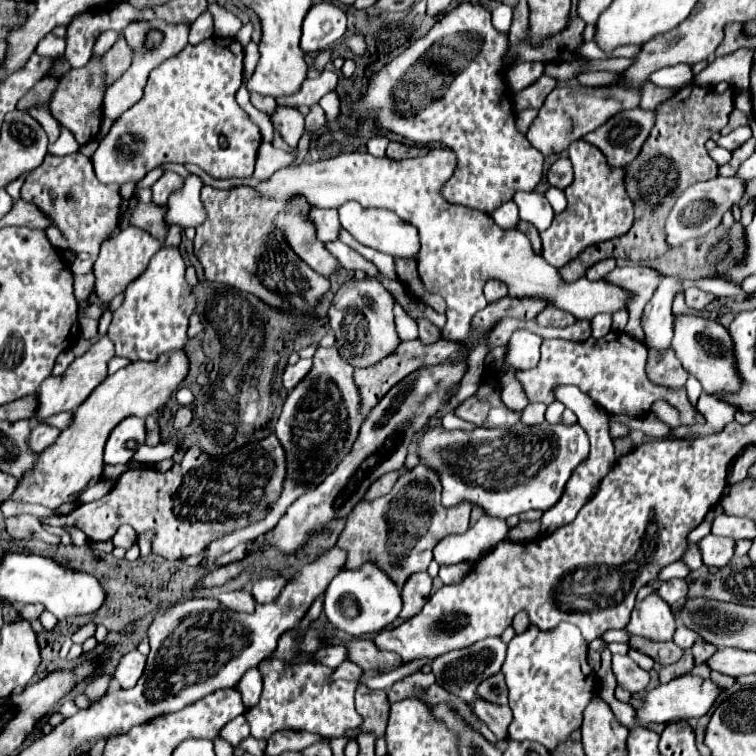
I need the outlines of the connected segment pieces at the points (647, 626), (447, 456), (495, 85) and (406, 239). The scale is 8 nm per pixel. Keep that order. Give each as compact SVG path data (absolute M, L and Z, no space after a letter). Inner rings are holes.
M648 595L644 601L636 603L626 631L652 641L672 641L676 621L670 605L658 595Z
M516 423L512 429L476 429L472 433L464 431L446 431L444 427L434 427L424 433L418 443L420 459L432 467L442 479L442 505L452 507L462 499L470 503L478 503L492 517L510 517L520 515L530 509L550 509L560 499L564 485L574 471L574 467L588 457L590 443L588 433L580 425L566 427L562 423L550 425L524 425Z
M462 3L448 11L422 39L414 41L400 57L392 59L378 71L368 85L368 91L354 103L358 115L378 109L376 121L380 127L414 139L416 143L442 143L458 157L458 167L444 187L444 197L450 203L460 203L470 209L492 213L502 203L510 201L516 191L532 191L542 179L544 157L536 151L516 127L516 109L512 105L512 91L502 79L502 55L508 51L508 35L496 31L490 21L490 11L484 5ZM438 79L452 79L448 91L438 97Z
M350 203L348 205L342 205L338 209L340 213L340 223L342 227L356 239L360 241L362 245L368 245L368 247L374 247L382 253L388 253L392 257L410 257L414 259L418 249L420 249L420 243L418 243L418 231L404 223L398 215L394 215L392 211L386 211L386 209L366 209L358 203Z

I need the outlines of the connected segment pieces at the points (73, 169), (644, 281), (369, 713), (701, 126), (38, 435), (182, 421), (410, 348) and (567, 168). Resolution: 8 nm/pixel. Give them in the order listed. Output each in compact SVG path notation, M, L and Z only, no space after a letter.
M80 151L64 157L48 153L44 163L26 175L22 185L22 199L34 203L40 211L44 211L44 215L52 219L74 253L86 251L92 257L98 255L100 243L118 227L124 203L120 185L100 183L92 171L92 159Z
M638 263L638 265L628 265L628 267L616 267L604 279L614 285L620 285L626 291L632 291L636 295L636 299L632 299L632 303L628 303L630 321L624 331L634 339L643 341L644 331L642 331L640 315L644 311L644 305L652 299L658 283L662 279L660 271L656 271L654 267L648 267L644 263Z
M358 685L356 689L356 711L364 717L364 723L358 731L374 731L376 737L384 735L384 727L388 721L388 699L386 691L372 691L366 685Z
M690 85L690 87L682 87L674 97L670 97L668 101L660 103L656 107L656 113L660 115L658 123L654 125L650 137L646 139L640 155L626 167L626 191L630 195L630 199L634 199L634 209L636 209L636 219L634 219L634 225L630 227L628 233L612 239L612 241L604 241L604 243L596 243L592 247L588 247L584 253L580 253L580 261L574 259L570 261L566 267L560 269L562 277L566 281L576 281L580 279L588 267L592 267L594 263L602 261L602 259L630 259L630 261L652 261L660 255L664 255L670 247L668 247L668 241L664 239L664 223L668 219L668 211L672 211L676 199L694 183L702 181L702 179L712 179L712 177L718 177L718 163L708 155L706 151L706 141L718 131L722 131L728 123L728 117L734 109L734 91L728 89L724 95L718 95L716 91L712 89L704 89L704 87L698 87L698 85Z
M32 421L32 435L30 435L30 445L34 451L44 451L44 447L50 447L50 443L54 443L54 439L60 435L60 429L46 425L46 423L38 423Z
M180 407L176 417L174 417L174 429L188 429L192 425L192 409L190 407Z
M440 337L436 343L420 343L420 339L402 341L400 347L390 357L382 359L380 363L376 363L372 367L356 369L354 371L354 383L356 383L358 391L360 391L360 411L364 411L364 415L368 415L370 409L380 401L380 397L384 397L386 391L392 389L406 375L410 375L412 371L416 371L422 365L436 365L436 363L456 355L462 347L464 347L464 343L448 343L448 339L444 339L444 337Z
M560 157L548 171L548 183L558 187L558 189L566 189L572 183L572 163L568 157Z

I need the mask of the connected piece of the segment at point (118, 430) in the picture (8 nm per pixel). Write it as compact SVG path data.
M128 417L120 421L106 443L104 451L104 463L128 463L130 457L136 453L138 447L142 447L146 441L146 423L140 417Z

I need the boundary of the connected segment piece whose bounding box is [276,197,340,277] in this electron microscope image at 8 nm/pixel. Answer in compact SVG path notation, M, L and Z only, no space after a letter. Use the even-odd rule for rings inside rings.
M292 199L286 209L278 215L276 227L284 231L290 247L302 261L306 261L316 273L330 277L338 271L340 263L324 249L324 243L316 239L316 231L308 221L308 209L310 203L306 199Z

